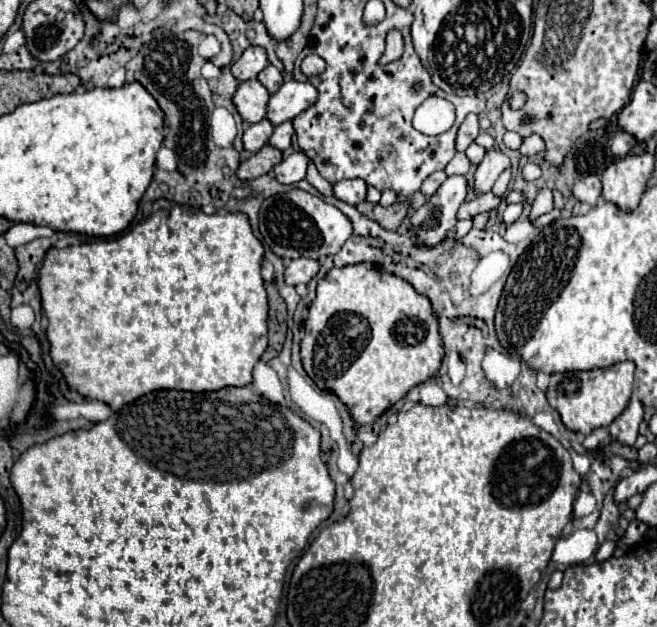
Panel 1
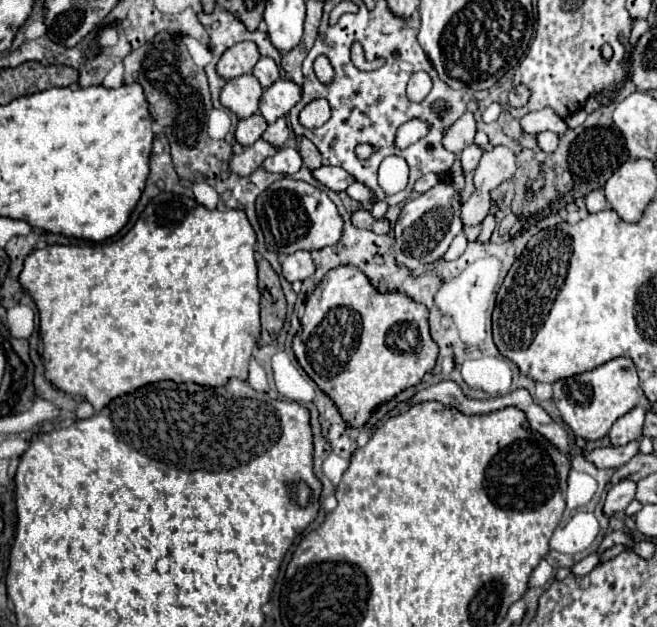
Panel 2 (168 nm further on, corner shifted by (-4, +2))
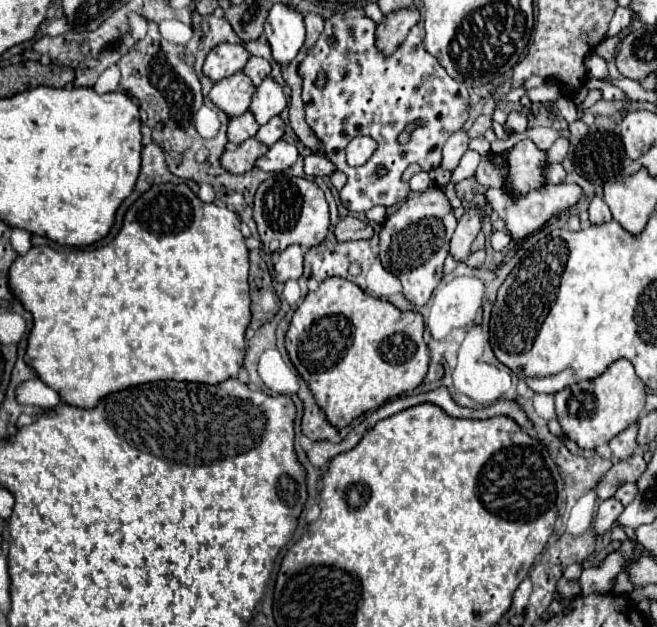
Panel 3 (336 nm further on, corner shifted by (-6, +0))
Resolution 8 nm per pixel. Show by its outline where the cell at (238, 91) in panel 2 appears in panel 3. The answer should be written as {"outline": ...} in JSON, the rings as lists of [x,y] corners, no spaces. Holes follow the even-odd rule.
{"outline":[[[237,72],[229,78],[215,82],[215,86],[209,92],[209,100],[217,108],[221,108],[229,118],[233,118],[249,110],[253,92],[255,92],[255,86],[251,78],[247,78],[243,72]]]}

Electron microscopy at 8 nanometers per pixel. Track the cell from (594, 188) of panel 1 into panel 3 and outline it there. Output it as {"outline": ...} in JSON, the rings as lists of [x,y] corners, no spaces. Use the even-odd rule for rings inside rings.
{"outline":[[[595,196],[589,204],[589,220],[591,224],[603,224],[603,222],[611,222],[611,212],[605,204],[605,200],[601,196]]]}

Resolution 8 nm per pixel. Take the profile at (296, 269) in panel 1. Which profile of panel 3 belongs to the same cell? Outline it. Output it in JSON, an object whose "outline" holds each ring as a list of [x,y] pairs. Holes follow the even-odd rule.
{"outline":[[[293,244],[287,246],[285,250],[279,252],[277,262],[275,262],[275,280],[277,282],[287,282],[287,280],[297,280],[303,274],[303,250],[301,246]]]}

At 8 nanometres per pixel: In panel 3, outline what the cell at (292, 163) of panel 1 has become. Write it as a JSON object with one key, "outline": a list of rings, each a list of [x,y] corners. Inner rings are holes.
{"outline":[[[277,140],[267,154],[263,154],[257,160],[257,168],[261,168],[263,172],[283,172],[289,166],[293,166],[293,162],[299,158],[299,152],[295,148],[295,144],[289,144],[285,140]]]}

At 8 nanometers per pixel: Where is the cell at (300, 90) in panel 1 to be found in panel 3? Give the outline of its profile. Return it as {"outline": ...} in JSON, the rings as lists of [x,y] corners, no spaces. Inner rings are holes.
{"outline":[[[265,78],[255,88],[249,112],[255,116],[259,124],[265,124],[269,118],[277,116],[285,106],[287,106],[287,98],[283,94],[283,88],[273,78]]]}

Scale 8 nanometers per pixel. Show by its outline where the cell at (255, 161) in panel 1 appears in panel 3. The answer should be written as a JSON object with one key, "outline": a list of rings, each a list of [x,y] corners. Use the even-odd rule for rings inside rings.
{"outline":[[[247,138],[235,150],[225,150],[219,162],[231,174],[245,174],[255,166],[257,158],[263,156],[265,152],[267,152],[265,144],[257,142],[255,138]]]}

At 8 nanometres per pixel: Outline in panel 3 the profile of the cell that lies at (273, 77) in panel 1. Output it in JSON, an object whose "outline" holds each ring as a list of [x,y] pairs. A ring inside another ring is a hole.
{"outline":[[[251,56],[251,58],[247,60],[247,64],[243,66],[243,72],[253,80],[253,84],[255,84],[255,86],[259,86],[259,82],[263,82],[263,78],[267,78],[267,76],[269,76],[271,66],[269,66],[269,62],[267,62],[265,58]]]}

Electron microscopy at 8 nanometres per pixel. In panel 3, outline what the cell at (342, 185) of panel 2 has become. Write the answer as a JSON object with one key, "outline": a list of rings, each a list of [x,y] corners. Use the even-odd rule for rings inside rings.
{"outline":[[[307,154],[303,158],[303,170],[307,176],[329,176],[335,170],[335,164],[319,154]]]}

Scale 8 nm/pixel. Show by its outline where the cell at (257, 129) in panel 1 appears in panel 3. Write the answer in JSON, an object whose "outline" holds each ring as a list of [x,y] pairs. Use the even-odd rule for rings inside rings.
{"outline":[[[245,112],[241,116],[235,116],[229,120],[229,126],[227,126],[227,140],[231,144],[241,144],[243,140],[255,136],[259,130],[259,124],[255,122],[253,114],[251,112]]]}

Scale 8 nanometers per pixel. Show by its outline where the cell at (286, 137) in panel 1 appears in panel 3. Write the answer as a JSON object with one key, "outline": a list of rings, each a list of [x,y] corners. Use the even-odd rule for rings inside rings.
{"outline":[[[273,116],[267,124],[263,124],[263,126],[257,130],[255,138],[257,138],[259,142],[263,142],[265,146],[273,146],[273,144],[283,136],[283,132],[285,132],[285,122],[281,120],[281,116]]]}

